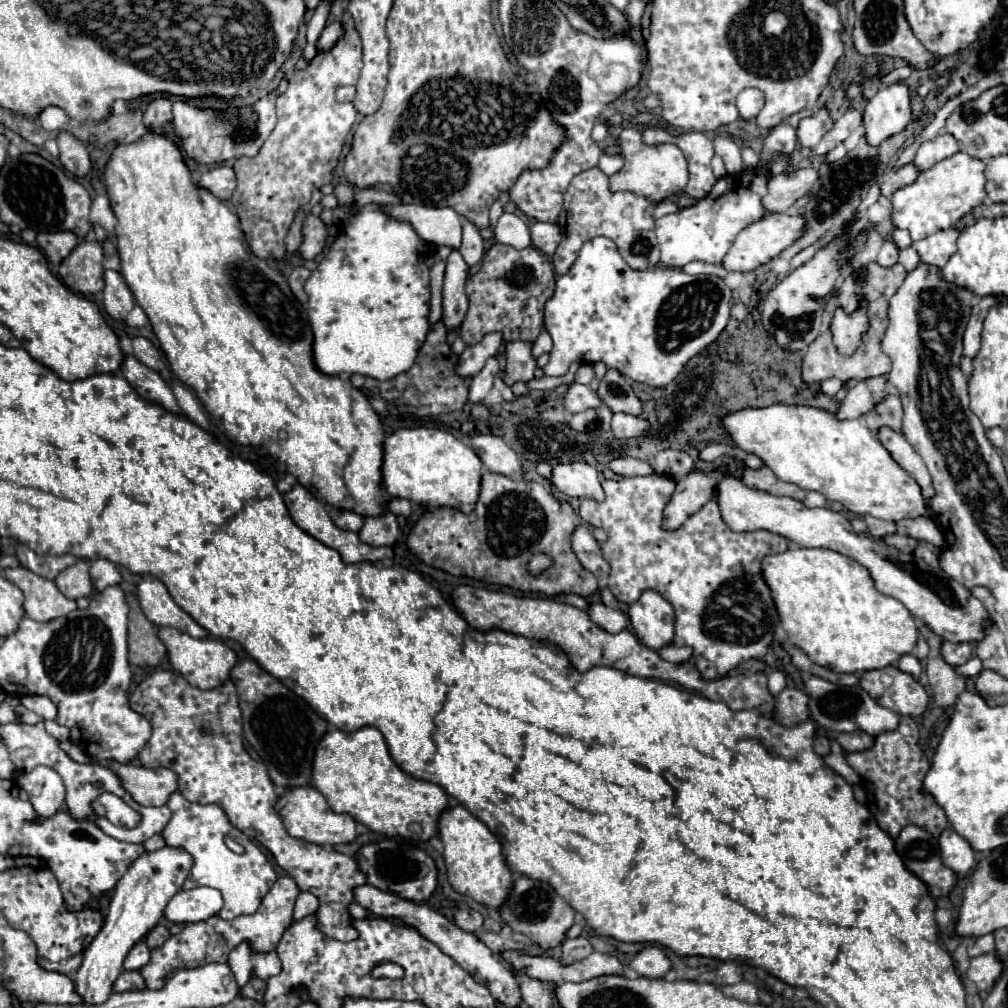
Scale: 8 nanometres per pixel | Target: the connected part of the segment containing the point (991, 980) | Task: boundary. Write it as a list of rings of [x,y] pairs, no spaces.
[[[986,953],[986,955],[978,955],[972,959],[970,969],[968,969],[968,977],[976,983],[976,987],[980,991],[992,989],[996,979],[1002,973],[1002,961],[998,959],[996,953]]]

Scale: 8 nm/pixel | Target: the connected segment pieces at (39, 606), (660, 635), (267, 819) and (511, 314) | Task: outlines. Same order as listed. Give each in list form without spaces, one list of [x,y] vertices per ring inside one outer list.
[[[26,567],[6,569],[6,579],[18,585],[24,593],[24,609],[26,615],[34,621],[50,621],[68,615],[76,609],[76,601],[64,597],[54,581],[42,579],[40,575],[34,575],[32,571],[26,571]]]
[[[646,591],[628,611],[636,637],[650,649],[660,651],[674,639],[674,609],[658,593]]]
[[[156,671],[130,695],[130,707],[152,725],[152,737],[138,753],[140,763],[144,767],[172,769],[178,775],[178,791],[188,801],[220,805],[234,827],[264,845],[276,857],[276,863],[296,879],[300,891],[310,891],[320,899],[314,917],[324,935],[338,941],[358,939],[348,905],[354,901],[354,889],[366,885],[366,873],[344,853],[328,851],[288,835],[282,817],[274,809],[278,795],[266,767],[254,761],[244,749],[242,717],[234,683],[226,681],[218,689],[202,691],[186,683],[178,673]]]
[[[492,245],[484,255],[480,271],[468,277],[466,293],[470,309],[460,325],[460,337],[466,345],[480,343],[488,333],[502,333],[504,341],[536,341],[544,331],[544,305],[554,295],[554,267],[536,247],[514,249],[510,245]]]

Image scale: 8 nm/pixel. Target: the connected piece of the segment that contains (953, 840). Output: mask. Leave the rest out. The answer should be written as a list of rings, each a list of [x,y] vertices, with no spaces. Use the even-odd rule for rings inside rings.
[[[952,827],[944,829],[938,841],[940,841],[942,863],[946,863],[946,867],[954,869],[958,873],[958,877],[964,877],[976,863],[970,843],[962,835],[958,835]]]

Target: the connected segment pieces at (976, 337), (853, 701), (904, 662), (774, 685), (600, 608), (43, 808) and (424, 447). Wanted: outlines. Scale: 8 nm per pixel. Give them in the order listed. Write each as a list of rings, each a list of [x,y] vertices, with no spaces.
[[[982,297],[974,309],[972,309],[972,315],[970,315],[970,321],[968,321],[968,327],[966,327],[966,333],[964,333],[964,357],[970,357],[974,359],[982,347],[982,323],[986,319],[986,313],[988,309],[998,303],[994,297]]]
[[[808,677],[804,681],[804,691],[810,695],[810,713],[812,719],[818,721],[820,727],[830,729],[834,733],[850,733],[850,731],[866,731],[868,735],[876,737],[884,731],[894,731],[898,727],[900,715],[882,707],[880,703],[876,703],[860,685],[856,687],[842,687],[842,685],[834,685],[826,679],[818,679],[818,677]]]
[[[904,655],[902,659],[898,659],[898,669],[904,671],[904,673],[910,673],[912,677],[918,677],[920,675],[920,663],[912,655]]]
[[[774,669],[770,675],[768,675],[768,689],[772,695],[778,695],[782,689],[786,687],[786,675],[778,669]]]
[[[592,603],[588,607],[588,615],[590,615],[590,619],[594,619],[594,623],[598,623],[598,627],[602,627],[604,631],[610,631],[610,633],[618,633],[628,627],[628,619],[622,611],[610,609],[602,603]]]
[[[40,765],[32,773],[20,775],[18,785],[30,795],[30,803],[40,819],[52,817],[64,805],[62,779],[50,767]]]
[[[430,427],[398,429],[384,441],[382,485],[390,497],[408,499],[424,507],[454,507],[472,513],[480,495],[482,459],[452,433]]]

